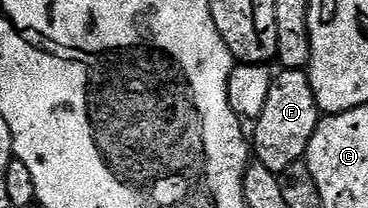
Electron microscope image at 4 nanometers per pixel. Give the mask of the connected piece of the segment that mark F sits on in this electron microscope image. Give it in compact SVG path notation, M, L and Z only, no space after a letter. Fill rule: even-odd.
M281 69L272 79L270 100L259 118L255 119L256 135L251 135L255 161L266 164L270 172L281 174L290 164L307 155L310 136L314 136L322 111L316 102L314 88L304 70ZM280 73L280 74L279 74Z

